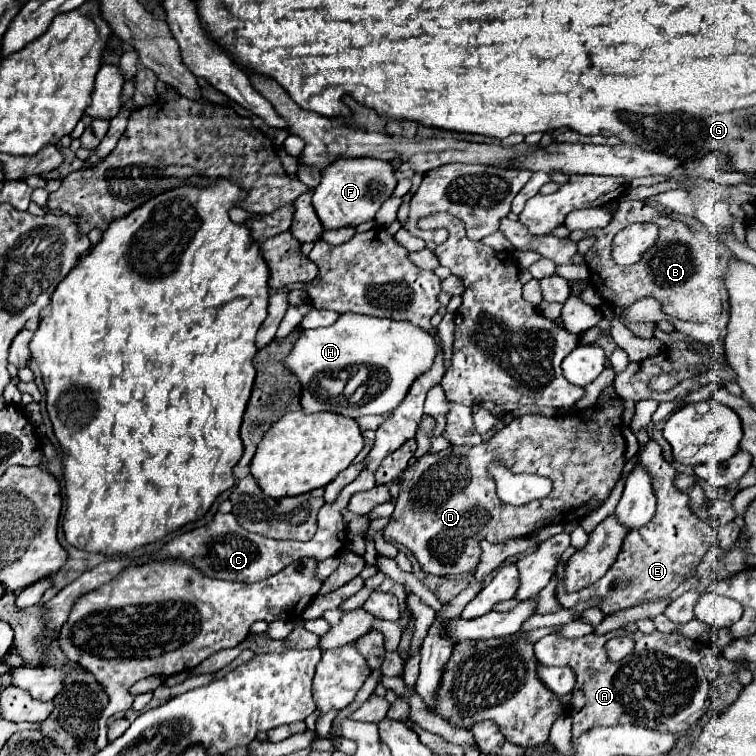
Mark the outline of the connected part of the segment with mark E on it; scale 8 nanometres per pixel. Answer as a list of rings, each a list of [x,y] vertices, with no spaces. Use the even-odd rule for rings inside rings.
[[[650,439],[644,447],[638,449],[636,465],[642,467],[644,471],[648,471],[652,477],[652,489],[654,489],[654,495],[658,499],[654,519],[638,531],[628,531],[612,569],[602,579],[598,579],[596,583],[592,583],[590,587],[582,589],[578,593],[564,591],[562,579],[564,579],[566,565],[560,563],[556,569],[556,573],[560,577],[560,583],[556,587],[556,595],[558,595],[558,601],[562,607],[572,607],[578,601],[586,601],[590,597],[600,595],[604,599],[600,609],[604,609],[608,615],[608,613],[616,613],[618,609],[632,607],[640,601],[662,597],[662,595],[674,591],[684,579],[692,577],[696,565],[704,559],[710,545],[716,543],[716,531],[706,521],[698,519],[692,513],[692,509],[688,505],[688,495],[684,495],[682,491],[678,491],[674,487],[676,469],[664,461],[660,445],[656,441]],[[614,585],[624,585],[624,587],[620,587],[620,591],[614,591]]]

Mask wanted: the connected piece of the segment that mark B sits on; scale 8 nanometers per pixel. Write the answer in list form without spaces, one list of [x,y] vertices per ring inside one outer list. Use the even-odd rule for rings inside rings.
[[[622,199],[620,207],[614,211],[612,225],[608,225],[606,229],[590,231],[588,235],[584,231],[574,231],[570,235],[570,239],[574,239],[576,243],[586,237],[596,239],[596,243],[592,245],[589,253],[584,256],[592,287],[596,287],[602,293],[604,301],[608,305],[612,305],[614,309],[618,309],[618,307],[626,309],[642,297],[654,297],[662,303],[662,311],[666,315],[676,317],[680,321],[708,321],[722,311],[720,287],[716,289],[716,283],[708,283],[706,275],[698,275],[702,269],[702,267],[698,267],[698,253],[700,253],[702,245],[696,239],[694,231],[688,225],[684,225],[682,221],[674,221],[674,219],[658,213],[650,203]],[[637,221],[656,223],[660,229],[658,241],[652,249],[648,249],[642,255],[642,259],[638,263],[628,265],[628,267],[618,267],[610,259],[613,238],[620,230],[630,224],[637,223]]]

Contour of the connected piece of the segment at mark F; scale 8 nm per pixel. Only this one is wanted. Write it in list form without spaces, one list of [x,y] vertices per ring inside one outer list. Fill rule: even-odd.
[[[338,159],[338,163],[332,163],[322,171],[322,181],[314,189],[312,203],[324,229],[358,227],[360,223],[374,219],[382,203],[392,195],[396,183],[394,163],[380,159]]]

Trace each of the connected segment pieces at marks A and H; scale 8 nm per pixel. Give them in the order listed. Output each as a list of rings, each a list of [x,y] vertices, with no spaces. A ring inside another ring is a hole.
[[[616,629],[602,637],[590,633],[580,639],[546,635],[534,645],[536,657],[542,665],[568,665],[576,671],[574,691],[562,697],[562,705],[574,721],[572,735],[578,737],[582,735],[582,731],[596,725],[618,723],[640,723],[662,733],[684,735],[692,727],[692,723],[688,723],[690,715],[700,711],[706,703],[708,679],[704,675],[702,657],[706,657],[704,649],[708,647],[698,645],[698,641],[688,639],[682,633],[634,631],[630,635],[636,641],[634,651],[626,655],[622,661],[612,663],[602,645],[606,645],[606,641],[612,637],[620,637],[620,633],[624,635],[622,629]]]
[[[342,313],[338,321],[330,327],[300,331],[298,339],[284,359],[284,367],[292,371],[302,385],[302,411],[318,413],[332,411],[344,417],[362,417],[362,415],[384,415],[398,407],[398,403],[406,397],[410,383],[422,375],[422,371],[430,369],[430,363],[436,357],[436,343],[432,335],[426,335],[420,327],[414,327],[406,321],[378,319],[358,313]],[[358,365],[366,365],[368,381],[362,387],[362,397],[336,397],[328,395],[322,379],[336,377],[340,381],[348,381],[348,377],[358,369]]]

